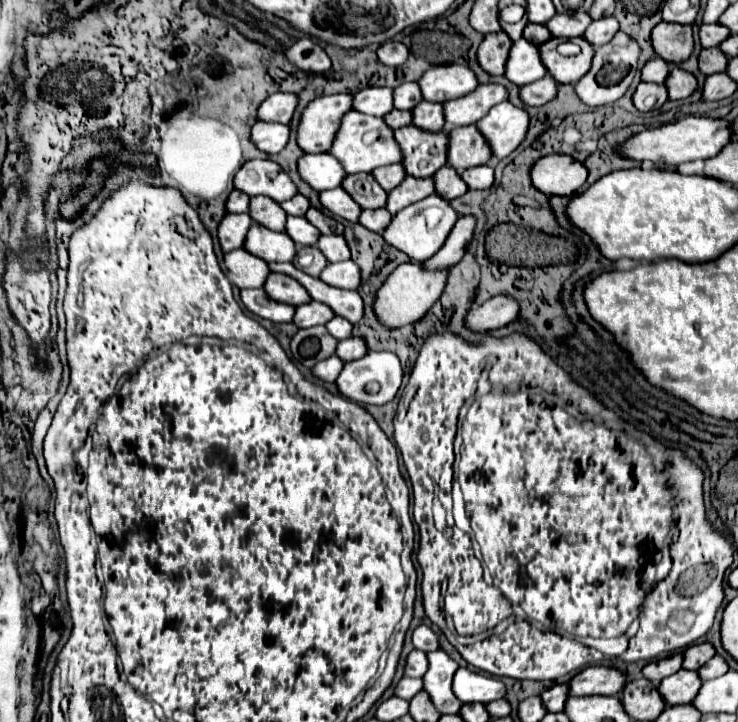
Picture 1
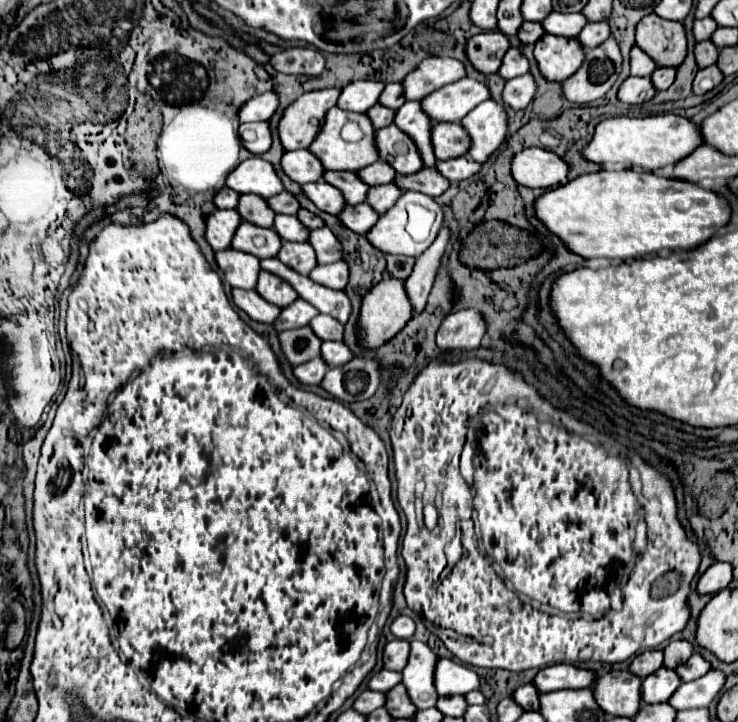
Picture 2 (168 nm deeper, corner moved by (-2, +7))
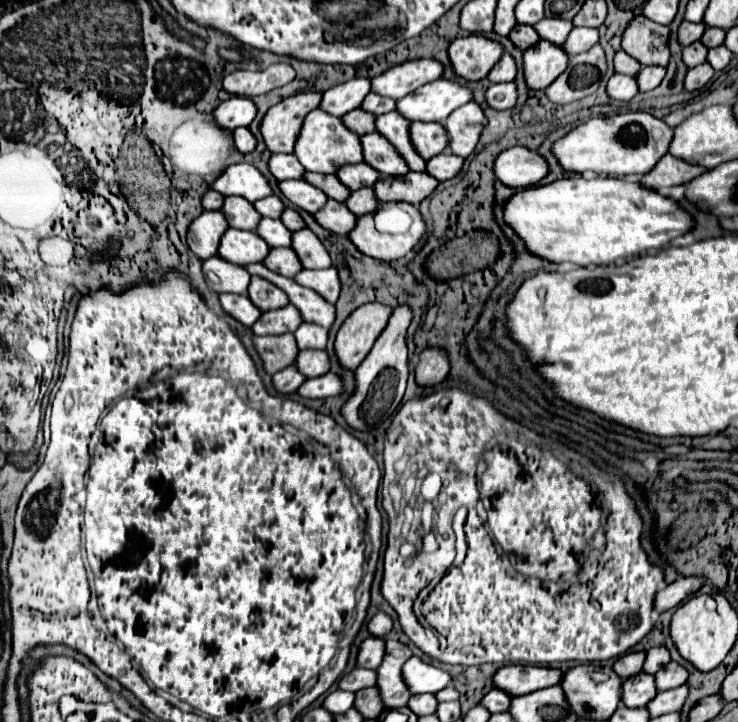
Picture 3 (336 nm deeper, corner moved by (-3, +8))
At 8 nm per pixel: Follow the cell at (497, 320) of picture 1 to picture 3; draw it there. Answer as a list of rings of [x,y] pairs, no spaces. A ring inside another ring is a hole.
[[[427,348],[419,356],[419,364],[415,368],[415,384],[421,388],[429,388],[439,384],[449,372],[449,360],[445,352],[437,348]]]

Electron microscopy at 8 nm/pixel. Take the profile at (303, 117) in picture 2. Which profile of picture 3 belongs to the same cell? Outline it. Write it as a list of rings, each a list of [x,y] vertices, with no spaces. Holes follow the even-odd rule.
[[[299,92],[295,96],[289,96],[285,100],[281,100],[279,104],[271,106],[267,110],[267,114],[263,116],[261,126],[259,126],[267,150],[271,154],[291,154],[293,152],[293,144],[297,140],[297,132],[301,130],[301,120],[305,118],[307,112],[315,110],[319,106],[319,102],[321,102],[321,94],[317,94],[317,92]]]

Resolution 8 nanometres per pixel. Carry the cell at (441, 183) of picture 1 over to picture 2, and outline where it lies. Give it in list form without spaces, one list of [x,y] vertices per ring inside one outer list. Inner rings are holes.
[[[420,169],[420,173],[412,173],[408,177],[396,177],[396,185],[408,189],[408,191],[420,191],[424,195],[430,195],[430,197],[438,197],[442,195],[448,187],[450,187],[450,181],[436,169]]]

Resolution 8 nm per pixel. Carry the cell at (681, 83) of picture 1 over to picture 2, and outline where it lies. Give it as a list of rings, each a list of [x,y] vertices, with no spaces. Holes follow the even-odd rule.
[[[658,67],[654,73],[652,73],[652,83],[658,91],[666,91],[676,79],[676,69],[674,67]]]

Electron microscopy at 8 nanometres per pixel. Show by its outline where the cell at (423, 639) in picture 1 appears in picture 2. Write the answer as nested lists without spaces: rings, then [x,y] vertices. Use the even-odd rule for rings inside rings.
[[[400,615],[398,619],[392,621],[390,631],[392,631],[398,639],[412,639],[412,635],[416,633],[416,623],[414,623],[410,617]]]

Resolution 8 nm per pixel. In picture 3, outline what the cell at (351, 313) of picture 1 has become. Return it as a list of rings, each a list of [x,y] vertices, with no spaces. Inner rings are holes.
[[[261,262],[249,264],[249,266],[245,266],[245,270],[251,276],[261,276],[261,278],[273,282],[277,288],[281,288],[287,294],[289,302],[299,310],[303,322],[311,322],[311,324],[317,324],[323,328],[331,328],[331,324],[335,320],[335,306],[329,306],[313,290],[299,286],[293,278],[285,278],[285,276],[277,276],[275,272],[269,272]]]

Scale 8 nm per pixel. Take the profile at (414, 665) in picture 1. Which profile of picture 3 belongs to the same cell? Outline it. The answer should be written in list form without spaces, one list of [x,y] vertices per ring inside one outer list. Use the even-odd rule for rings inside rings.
[[[365,638],[359,646],[359,654],[357,654],[357,666],[359,668],[371,668],[375,670],[377,664],[381,664],[381,656],[383,656],[383,640],[381,638]]]

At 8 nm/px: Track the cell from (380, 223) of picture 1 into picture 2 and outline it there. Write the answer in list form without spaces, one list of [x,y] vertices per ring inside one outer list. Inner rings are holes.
[[[360,203],[360,205],[344,207],[344,213],[340,213],[338,217],[340,217],[340,221],[344,221],[344,225],[348,229],[364,235],[364,233],[368,233],[372,229],[372,225],[376,225],[380,215],[368,203]]]

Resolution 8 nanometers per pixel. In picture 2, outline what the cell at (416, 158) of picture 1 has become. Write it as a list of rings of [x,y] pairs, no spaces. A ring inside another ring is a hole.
[[[396,125],[376,131],[376,145],[380,147],[380,161],[388,161],[398,175],[418,173],[424,167],[416,143]]]

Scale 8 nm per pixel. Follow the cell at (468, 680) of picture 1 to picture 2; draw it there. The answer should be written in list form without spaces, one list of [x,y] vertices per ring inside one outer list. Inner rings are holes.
[[[440,659],[440,665],[436,665],[436,691],[440,695],[466,695],[478,691],[480,685],[480,675],[468,665],[452,659]]]

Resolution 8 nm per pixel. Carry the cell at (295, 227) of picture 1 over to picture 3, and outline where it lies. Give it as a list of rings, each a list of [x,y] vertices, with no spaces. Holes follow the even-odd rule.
[[[263,218],[255,232],[259,234],[259,238],[263,238],[269,248],[279,248],[279,246],[291,246],[291,232],[279,222],[279,220],[269,220]]]

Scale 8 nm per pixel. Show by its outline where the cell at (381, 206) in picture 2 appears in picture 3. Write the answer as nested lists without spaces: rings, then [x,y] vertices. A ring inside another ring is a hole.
[[[359,188],[355,192],[349,194],[349,198],[345,200],[345,206],[355,214],[355,216],[361,216],[361,214],[371,214],[377,210],[379,202],[375,200],[373,196],[373,188]]]

